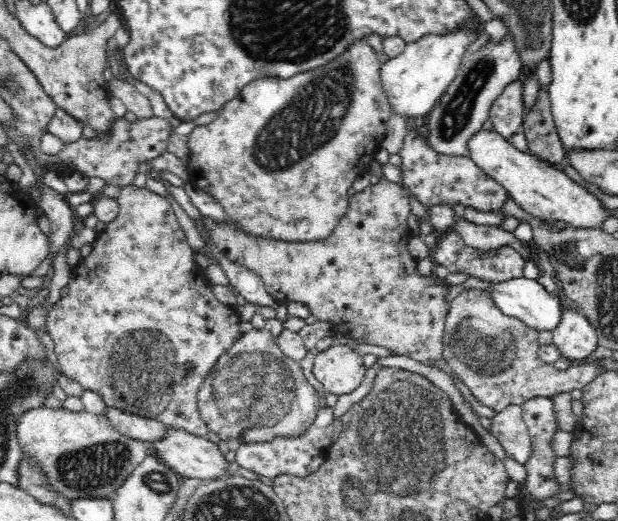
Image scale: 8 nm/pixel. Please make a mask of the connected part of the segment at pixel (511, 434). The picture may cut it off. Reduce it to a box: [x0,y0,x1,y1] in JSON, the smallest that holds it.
[489,405,533,465]

